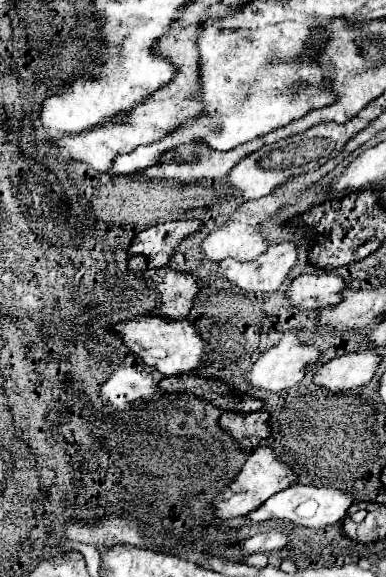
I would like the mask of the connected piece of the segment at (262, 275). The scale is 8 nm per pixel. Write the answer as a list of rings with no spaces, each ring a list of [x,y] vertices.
[[[279,243],[269,247],[261,257],[255,261],[237,261],[237,259],[223,259],[219,265],[225,279],[233,285],[241,287],[243,291],[265,293],[277,291],[291,269],[297,263],[297,245],[295,243]]]

